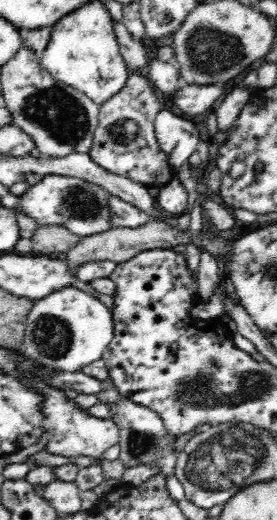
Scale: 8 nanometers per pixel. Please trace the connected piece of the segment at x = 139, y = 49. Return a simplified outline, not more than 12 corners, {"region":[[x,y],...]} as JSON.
{"region":[[113,22],[121,56],[131,73],[146,74],[153,51]]}

